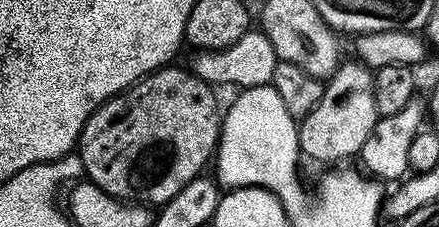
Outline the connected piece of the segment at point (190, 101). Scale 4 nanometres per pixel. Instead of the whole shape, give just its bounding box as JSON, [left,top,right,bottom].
[77,65,220,208]

